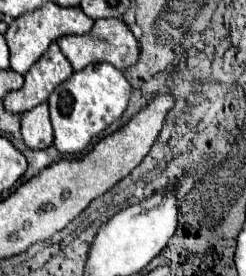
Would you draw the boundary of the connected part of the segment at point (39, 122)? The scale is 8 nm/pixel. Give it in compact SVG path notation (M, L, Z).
M38 104L32 110L24 112L20 120L20 130L22 140L28 148L44 150L52 146L52 124L48 120L48 106Z

